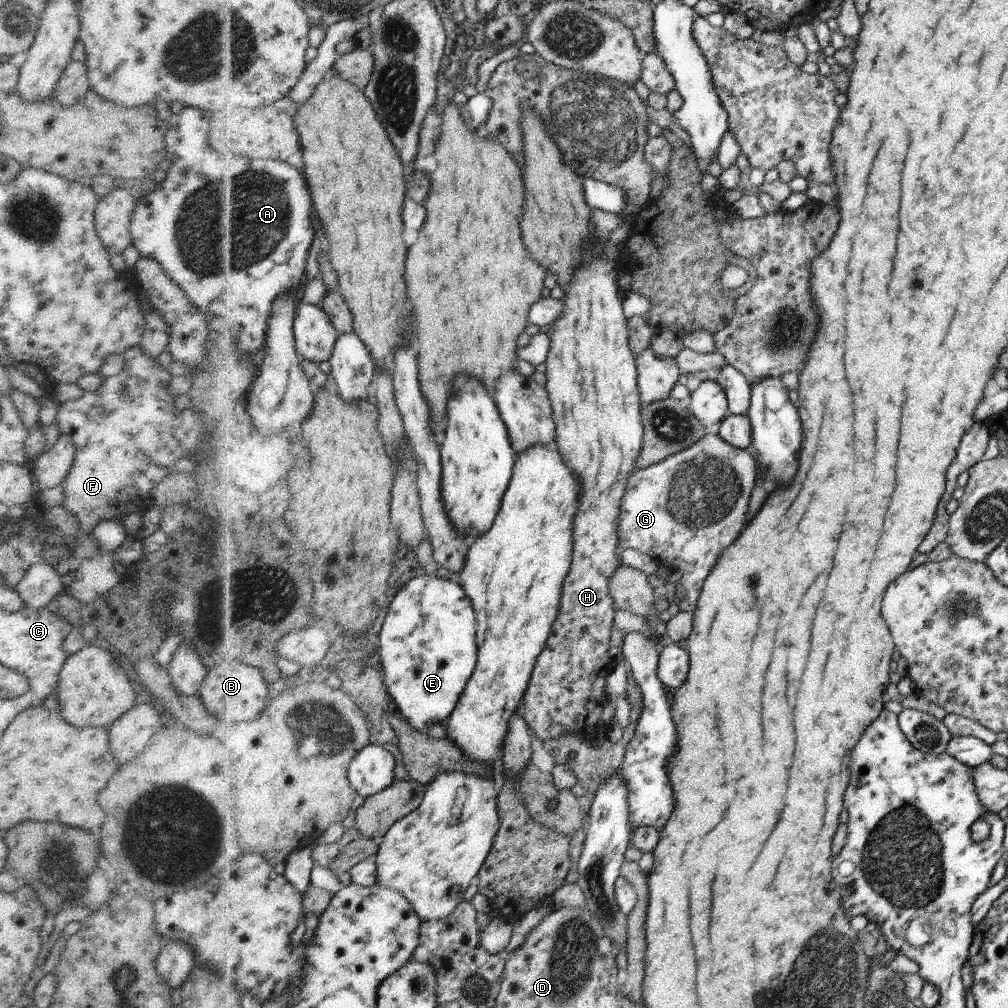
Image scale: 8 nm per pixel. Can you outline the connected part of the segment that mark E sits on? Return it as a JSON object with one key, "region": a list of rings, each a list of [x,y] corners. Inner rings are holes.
{"region":[[[436,574],[420,575],[411,579],[391,603],[380,632],[378,656],[383,660],[381,668],[389,694],[395,700],[398,711],[418,732],[430,732],[434,724],[446,724],[459,707],[477,663],[476,623],[470,597],[456,576],[444,579]]]}

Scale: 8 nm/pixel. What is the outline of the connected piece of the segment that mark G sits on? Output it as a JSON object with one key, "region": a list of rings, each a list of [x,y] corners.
{"region":[[[708,433],[692,447],[677,452],[660,463],[638,469],[638,472],[630,476],[630,488],[623,497],[622,514],[619,516],[619,553],[634,548],[646,556],[651,556],[658,564],[682,572],[686,599],[678,601],[680,611],[696,610],[705,580],[717,563],[718,557],[721,557],[721,552],[725,551],[725,548],[731,546],[740,530],[744,528],[749,508],[748,498],[756,480],[754,459],[746,449],[738,450],[719,434]]]}

